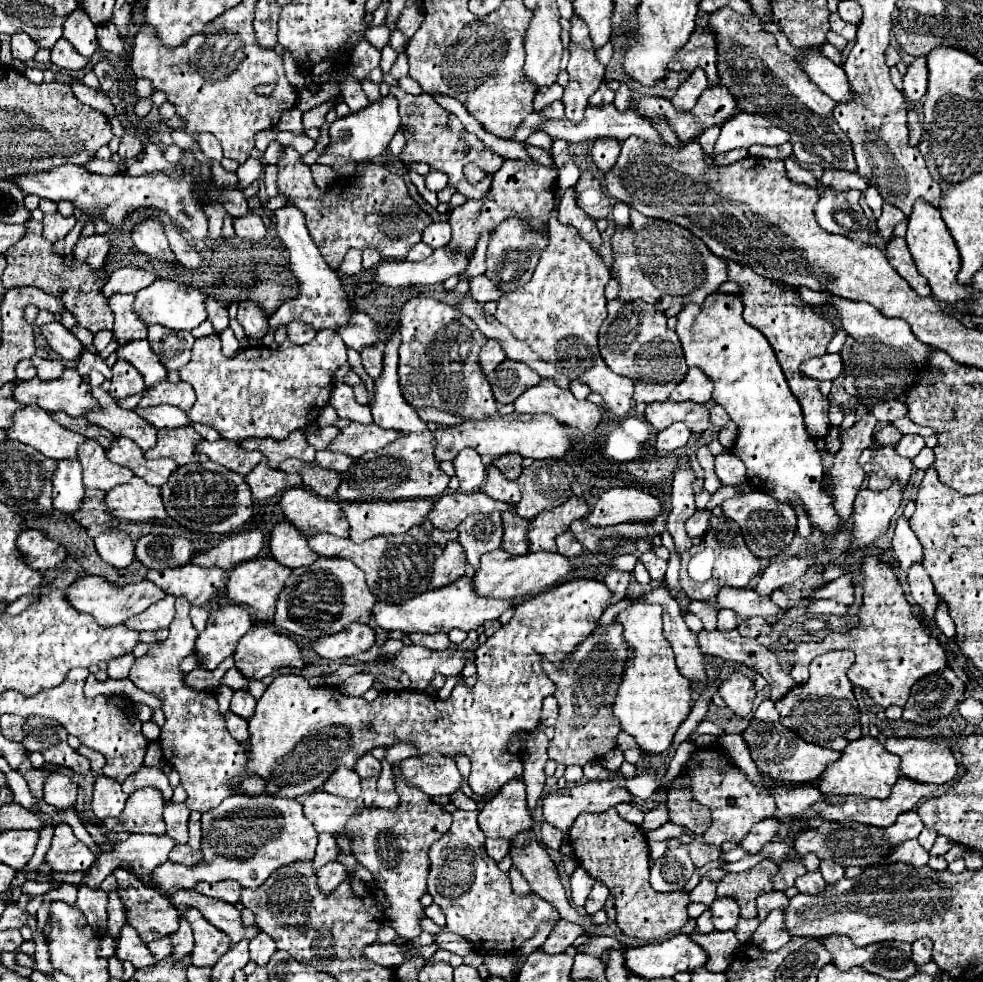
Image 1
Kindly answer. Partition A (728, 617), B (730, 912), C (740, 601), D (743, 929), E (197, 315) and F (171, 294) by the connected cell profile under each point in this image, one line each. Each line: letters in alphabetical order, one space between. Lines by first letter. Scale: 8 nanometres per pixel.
A
B
C
D
E F

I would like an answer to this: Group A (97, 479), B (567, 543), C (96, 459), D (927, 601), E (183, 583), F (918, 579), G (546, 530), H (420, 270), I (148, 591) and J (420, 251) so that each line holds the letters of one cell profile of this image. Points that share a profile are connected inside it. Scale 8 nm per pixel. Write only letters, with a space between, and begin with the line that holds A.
A C
B
D F
E
G
H
I
J

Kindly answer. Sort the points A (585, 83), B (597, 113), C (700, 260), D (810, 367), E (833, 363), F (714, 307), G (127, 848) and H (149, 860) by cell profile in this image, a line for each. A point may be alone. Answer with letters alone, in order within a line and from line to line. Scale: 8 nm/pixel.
A
B
C
D E
F
G H

